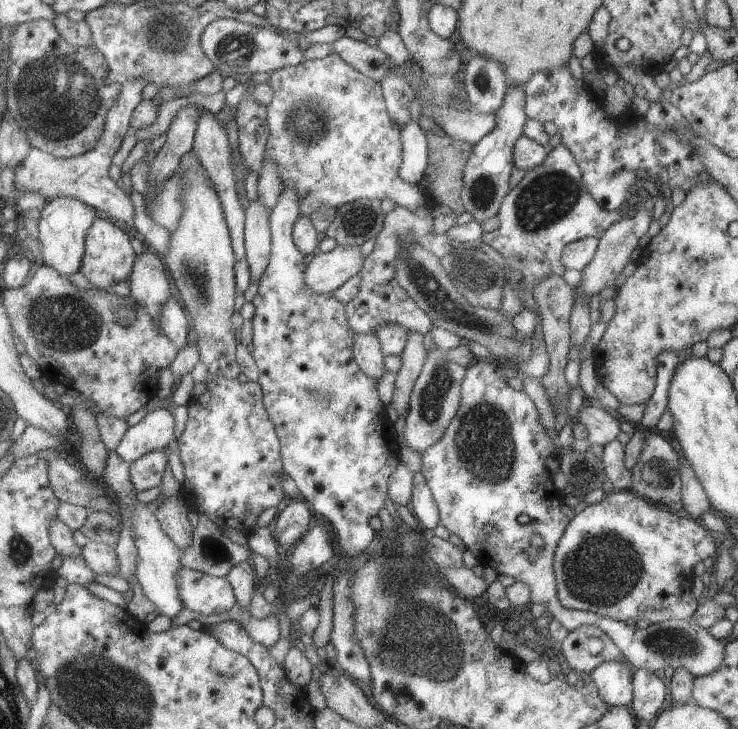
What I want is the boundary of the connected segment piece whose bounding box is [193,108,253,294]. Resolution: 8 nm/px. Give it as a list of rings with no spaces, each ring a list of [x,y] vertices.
[[[201,108],[201,116],[197,118],[197,132],[193,152],[199,158],[201,164],[203,164],[210,176],[210,180],[214,183],[214,187],[218,189],[218,193],[220,194],[223,208],[225,208],[226,212],[227,224],[229,224],[229,228],[231,229],[231,240],[233,240],[235,256],[237,256],[235,276],[238,284],[238,293],[245,294],[247,288],[249,288],[249,284],[253,282],[245,242],[246,209],[239,202],[239,194],[237,194],[237,178],[235,178],[235,172],[233,172],[233,162],[231,162],[231,156],[233,156],[232,144],[223,126],[223,122],[217,118],[217,113],[211,113]]]

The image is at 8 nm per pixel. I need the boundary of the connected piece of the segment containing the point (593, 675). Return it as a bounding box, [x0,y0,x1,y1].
[587,662,632,708]

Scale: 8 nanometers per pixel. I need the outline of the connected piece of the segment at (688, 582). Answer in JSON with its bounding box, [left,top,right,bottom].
[552,490,718,623]

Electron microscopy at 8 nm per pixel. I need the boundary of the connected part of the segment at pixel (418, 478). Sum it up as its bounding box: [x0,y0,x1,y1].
[411,471,439,529]

